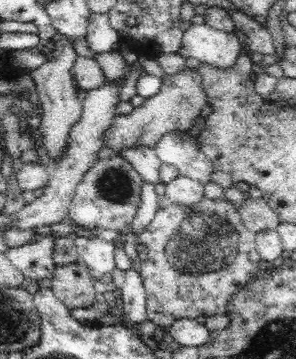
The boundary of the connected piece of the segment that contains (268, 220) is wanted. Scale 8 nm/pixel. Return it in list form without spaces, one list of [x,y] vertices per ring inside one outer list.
[[[263,198],[245,199],[237,210],[242,217],[242,224],[254,233],[261,230],[277,231],[277,226],[280,224],[278,215]]]

